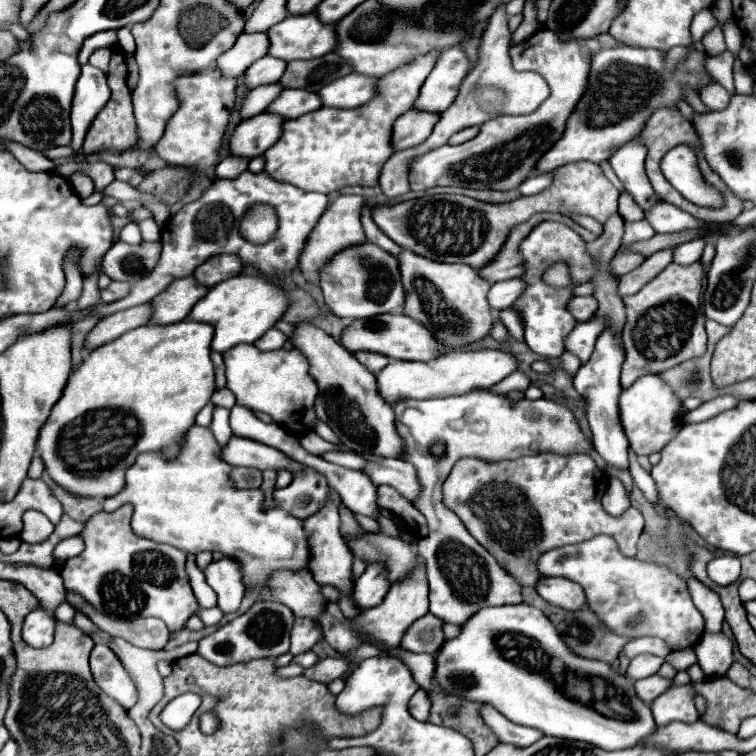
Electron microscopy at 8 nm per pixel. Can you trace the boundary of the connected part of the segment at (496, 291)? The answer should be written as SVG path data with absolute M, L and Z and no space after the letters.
M511 278L511 280L497 282L497 284L491 286L487 300L489 300L489 304L491 304L493 310L509 308L525 292L525 286L527 284L521 278Z

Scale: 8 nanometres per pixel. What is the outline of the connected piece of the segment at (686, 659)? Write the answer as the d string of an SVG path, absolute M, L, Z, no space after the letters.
M685 648L685 650L671 652L671 654L665 658L665 662L671 664L675 670L687 670L691 664L697 662L697 656L695 656L695 650L693 650L693 648Z

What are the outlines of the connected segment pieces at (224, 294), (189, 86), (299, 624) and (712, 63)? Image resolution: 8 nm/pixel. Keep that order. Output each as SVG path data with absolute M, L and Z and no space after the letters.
M235 276L217 286L213 286L189 312L187 320L207 322L215 328L211 342L213 352L227 352L237 344L253 344L281 318L287 308L287 300L271 280L255 276Z
M209 68L199 74L183 76L175 80L179 94L179 110L169 118L163 138L155 144L155 152L173 166L197 166L215 178L213 170L217 164L217 150L223 140L225 126L229 122L229 110L235 102L235 82L219 76L217 68Z
M295 618L291 630L291 654L301 654L311 650L317 640L321 640L321 624L315 620Z
M725 50L719 56L707 56L705 62L703 62L705 72L715 82L719 82L721 86L725 86L731 95L736 94L733 80L733 64L735 64L735 54L731 54L729 50Z

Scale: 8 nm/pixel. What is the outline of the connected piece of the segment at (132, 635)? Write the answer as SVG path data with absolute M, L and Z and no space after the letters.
M67 592L67 602L71 602L77 610L87 614L103 632L125 638L139 648L163 650L165 644L169 642L169 630L159 618L137 618L131 622L113 622L113 620L107 620L105 614L93 610L89 604L83 604L77 594Z

